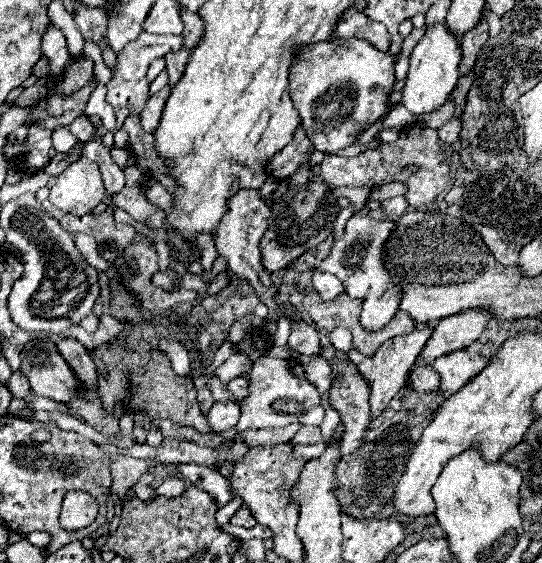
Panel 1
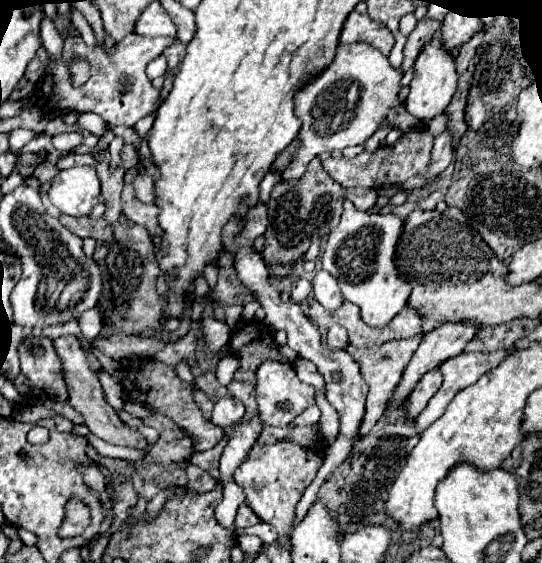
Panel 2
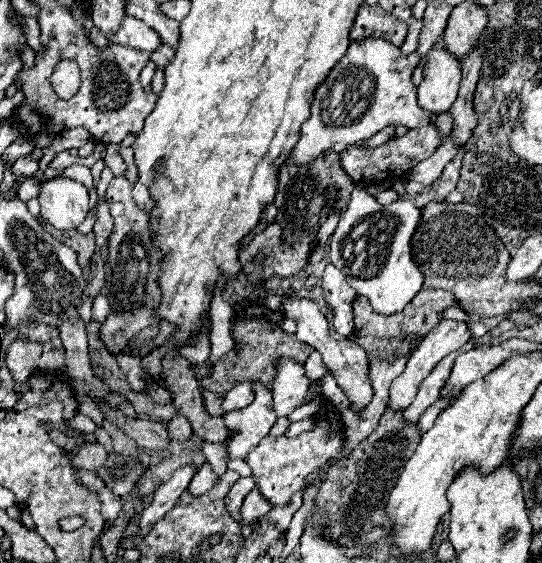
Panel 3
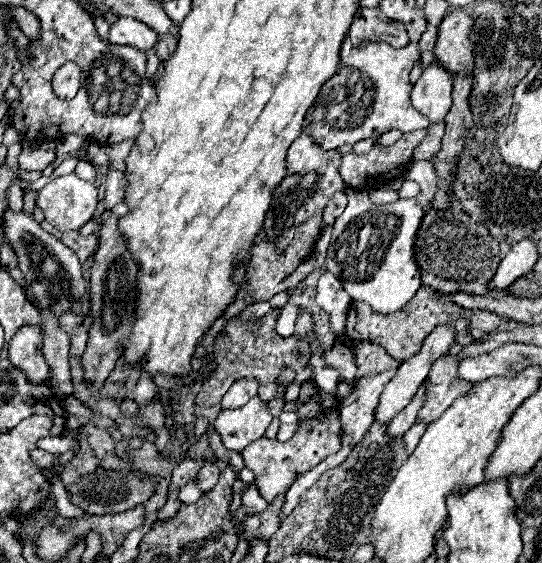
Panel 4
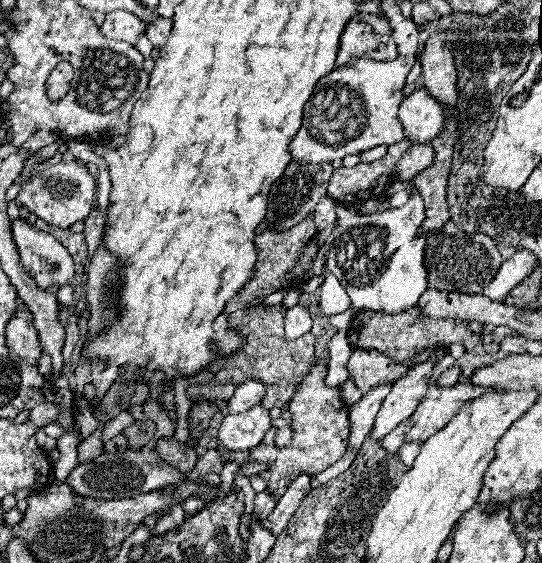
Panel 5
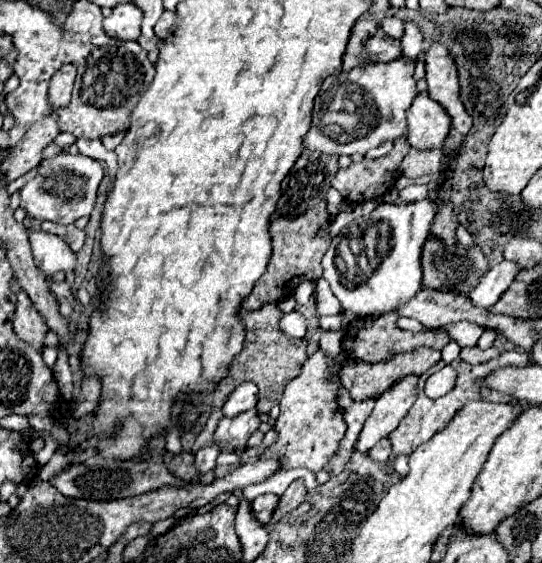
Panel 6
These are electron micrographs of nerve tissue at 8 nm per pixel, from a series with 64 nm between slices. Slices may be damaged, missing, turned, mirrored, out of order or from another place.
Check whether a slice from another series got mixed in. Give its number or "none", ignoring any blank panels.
none

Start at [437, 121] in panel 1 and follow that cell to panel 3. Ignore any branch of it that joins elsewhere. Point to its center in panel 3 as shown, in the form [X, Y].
[445, 121]

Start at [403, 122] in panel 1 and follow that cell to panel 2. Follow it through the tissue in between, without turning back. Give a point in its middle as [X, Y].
[376, 141]

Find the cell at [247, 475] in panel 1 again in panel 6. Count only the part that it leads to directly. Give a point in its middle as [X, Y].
[311, 424]

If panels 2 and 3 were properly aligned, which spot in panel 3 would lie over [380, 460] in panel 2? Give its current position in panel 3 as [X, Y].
[389, 450]

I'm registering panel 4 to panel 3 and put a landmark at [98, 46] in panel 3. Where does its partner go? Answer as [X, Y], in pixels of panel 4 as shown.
[103, 45]

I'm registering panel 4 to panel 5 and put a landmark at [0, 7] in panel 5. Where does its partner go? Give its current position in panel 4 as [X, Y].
[4, 12]

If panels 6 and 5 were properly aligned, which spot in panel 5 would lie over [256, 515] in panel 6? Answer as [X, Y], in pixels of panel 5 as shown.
[264, 511]

